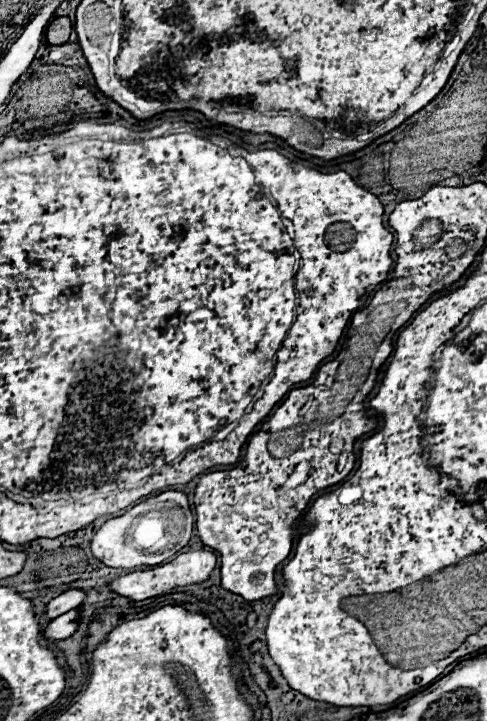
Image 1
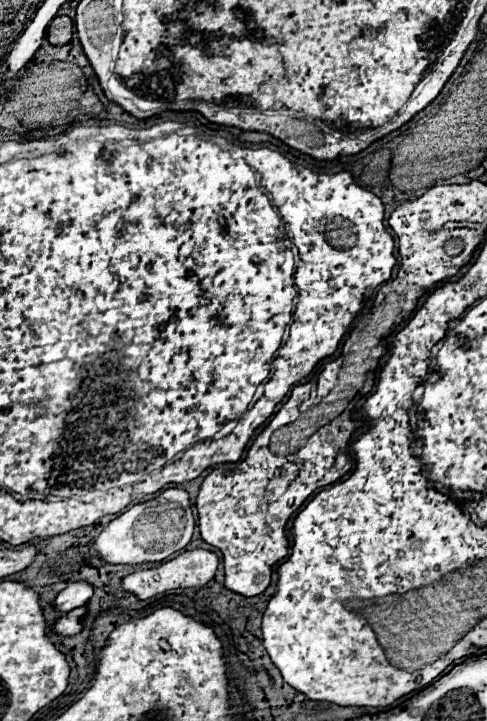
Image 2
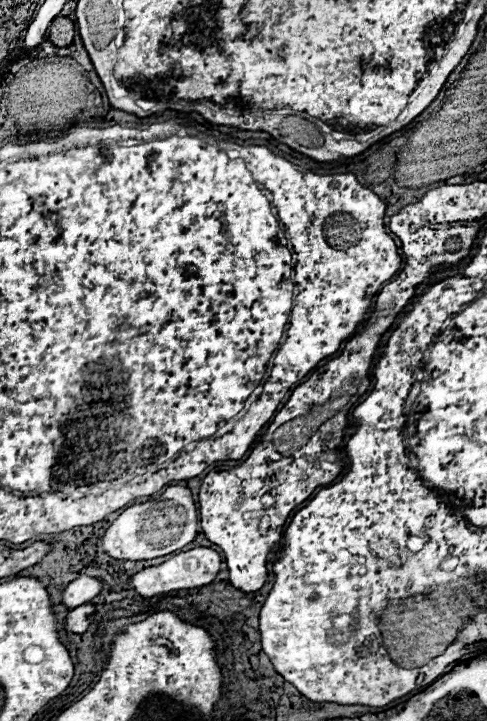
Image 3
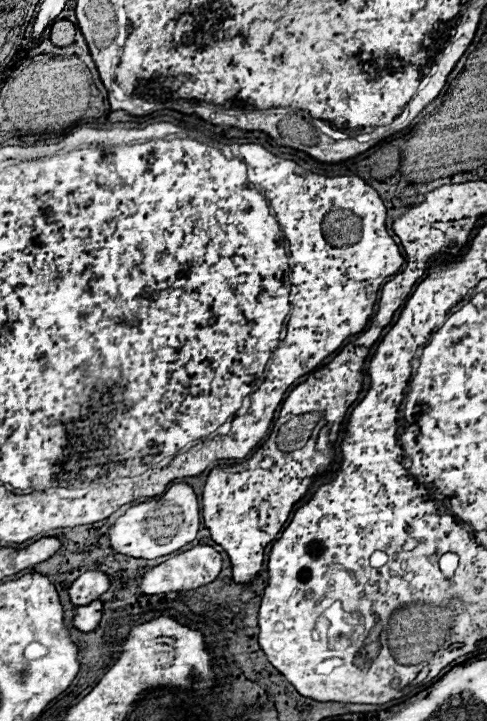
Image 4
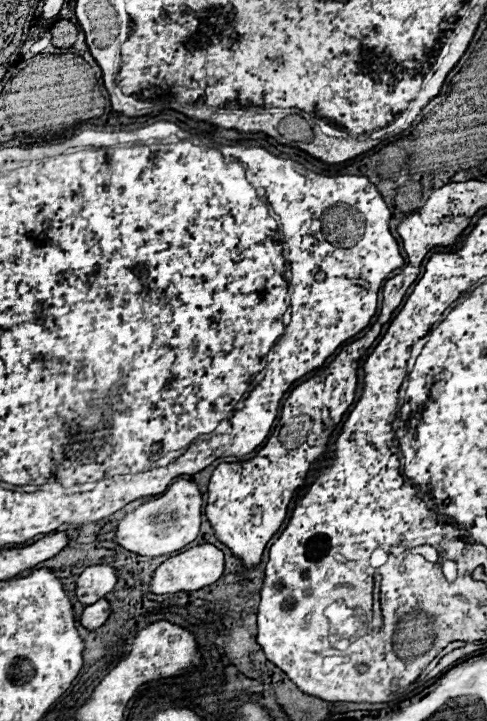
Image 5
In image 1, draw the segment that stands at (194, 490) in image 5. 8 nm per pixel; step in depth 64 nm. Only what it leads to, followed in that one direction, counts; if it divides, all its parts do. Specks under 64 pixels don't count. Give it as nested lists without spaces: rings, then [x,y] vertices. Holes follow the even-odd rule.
[[[168,490],[146,502],[134,506],[124,516],[112,518],[100,526],[100,530],[90,540],[92,556],[98,558],[108,568],[136,568],[136,566],[156,566],[172,558],[182,550],[194,528],[194,514],[188,506],[188,498],[182,492]]]

